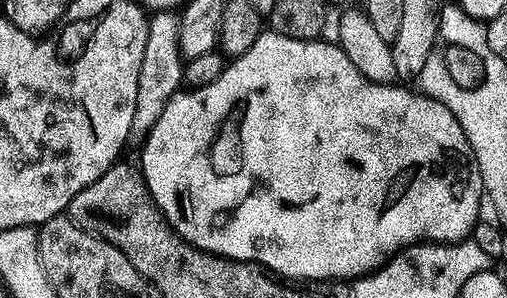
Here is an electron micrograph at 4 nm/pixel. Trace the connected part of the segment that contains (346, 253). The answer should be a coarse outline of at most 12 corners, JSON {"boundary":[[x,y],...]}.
{"boundary":[[265,29],[137,160],[186,243],[354,281],[466,240],[457,117]]}

